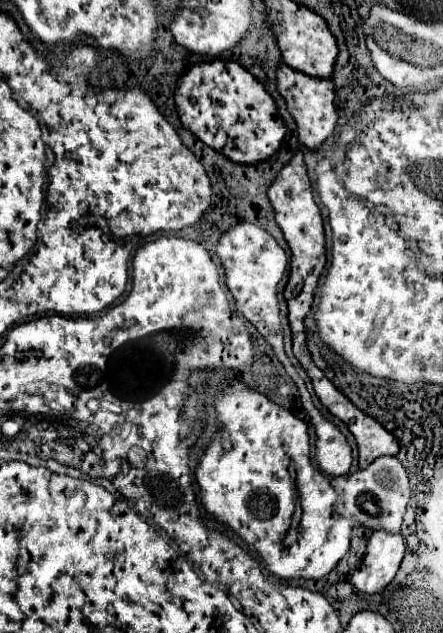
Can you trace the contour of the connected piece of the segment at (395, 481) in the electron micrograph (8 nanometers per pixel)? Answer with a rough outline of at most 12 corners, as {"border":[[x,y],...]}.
{"border":[[383,456],[347,476],[343,504],[371,530],[399,532],[411,488]]}

